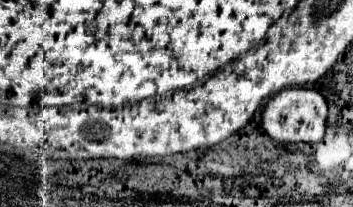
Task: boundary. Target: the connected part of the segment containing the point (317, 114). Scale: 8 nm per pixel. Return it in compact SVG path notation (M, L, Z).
M287 88L269 98L261 112L261 126L273 140L279 142L319 142L325 134L325 118L327 102L317 90Z

